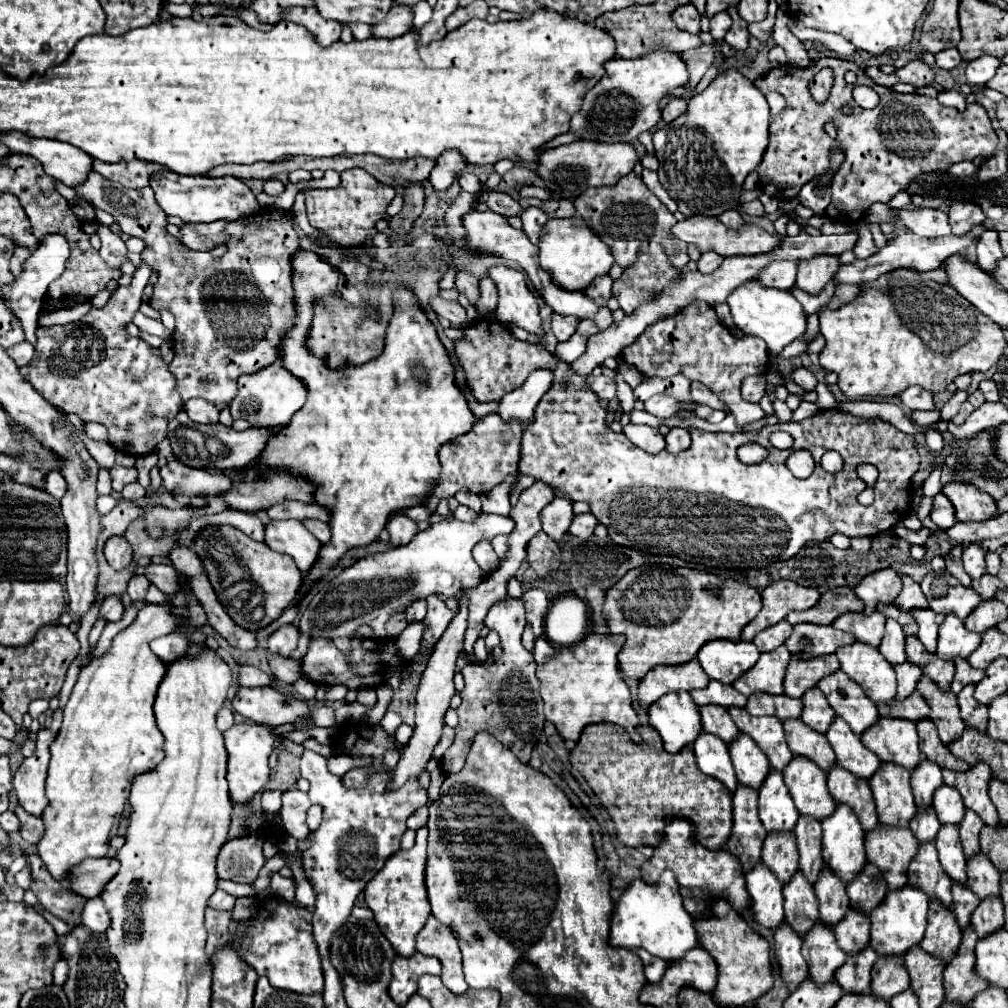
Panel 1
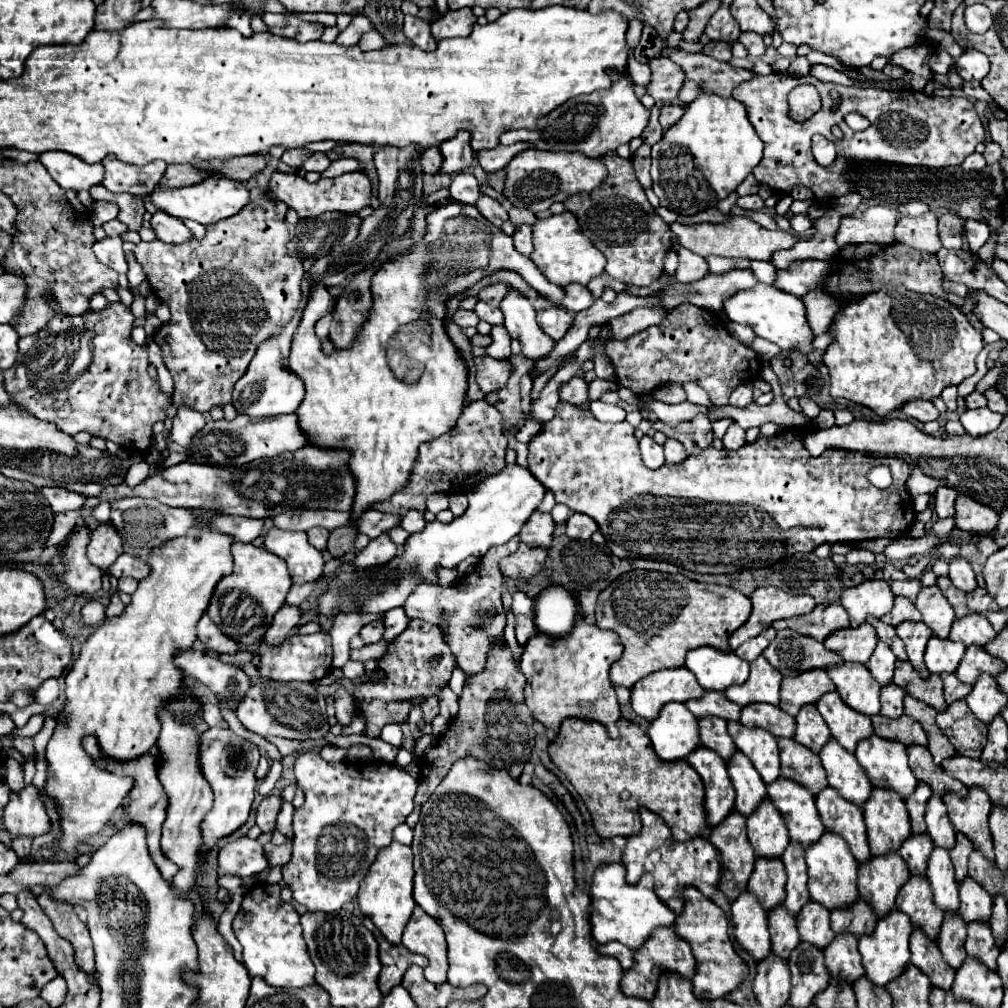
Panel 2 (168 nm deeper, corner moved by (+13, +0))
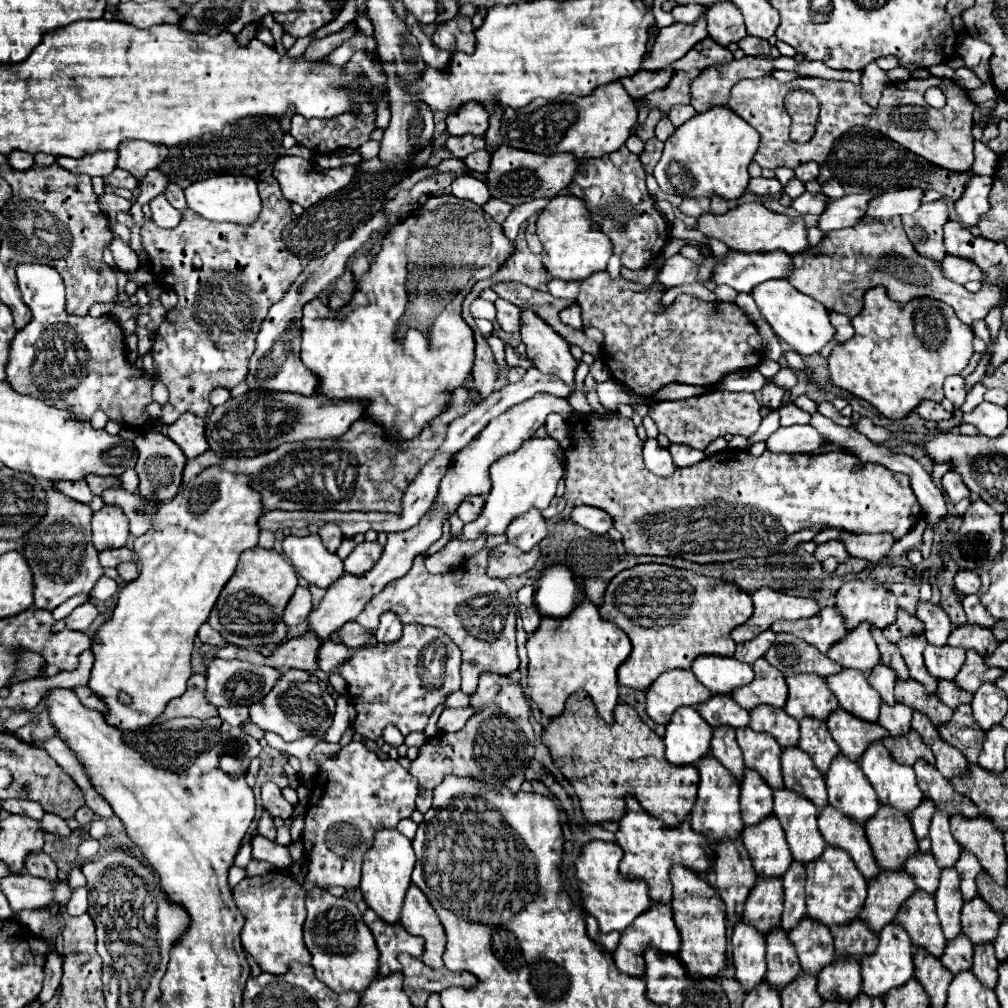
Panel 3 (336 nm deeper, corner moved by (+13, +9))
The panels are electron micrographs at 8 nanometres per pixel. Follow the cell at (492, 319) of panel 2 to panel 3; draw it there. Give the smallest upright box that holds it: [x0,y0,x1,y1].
[496,300,520,334]

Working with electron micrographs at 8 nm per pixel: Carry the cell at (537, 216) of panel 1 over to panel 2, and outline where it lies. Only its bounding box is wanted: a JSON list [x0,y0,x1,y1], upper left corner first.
[512,225,532,255]

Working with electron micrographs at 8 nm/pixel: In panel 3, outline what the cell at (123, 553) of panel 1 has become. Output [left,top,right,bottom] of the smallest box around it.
[92,506,128,552]

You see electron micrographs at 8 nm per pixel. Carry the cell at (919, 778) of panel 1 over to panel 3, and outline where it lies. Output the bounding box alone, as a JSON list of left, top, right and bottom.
[910,800,934,852]

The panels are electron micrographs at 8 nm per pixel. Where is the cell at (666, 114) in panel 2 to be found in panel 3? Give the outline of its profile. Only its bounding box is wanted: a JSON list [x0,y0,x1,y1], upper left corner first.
[668,106,696,126]

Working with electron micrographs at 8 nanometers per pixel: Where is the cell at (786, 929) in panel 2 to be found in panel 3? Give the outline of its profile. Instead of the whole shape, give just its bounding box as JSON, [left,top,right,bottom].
[766,928,802,990]

